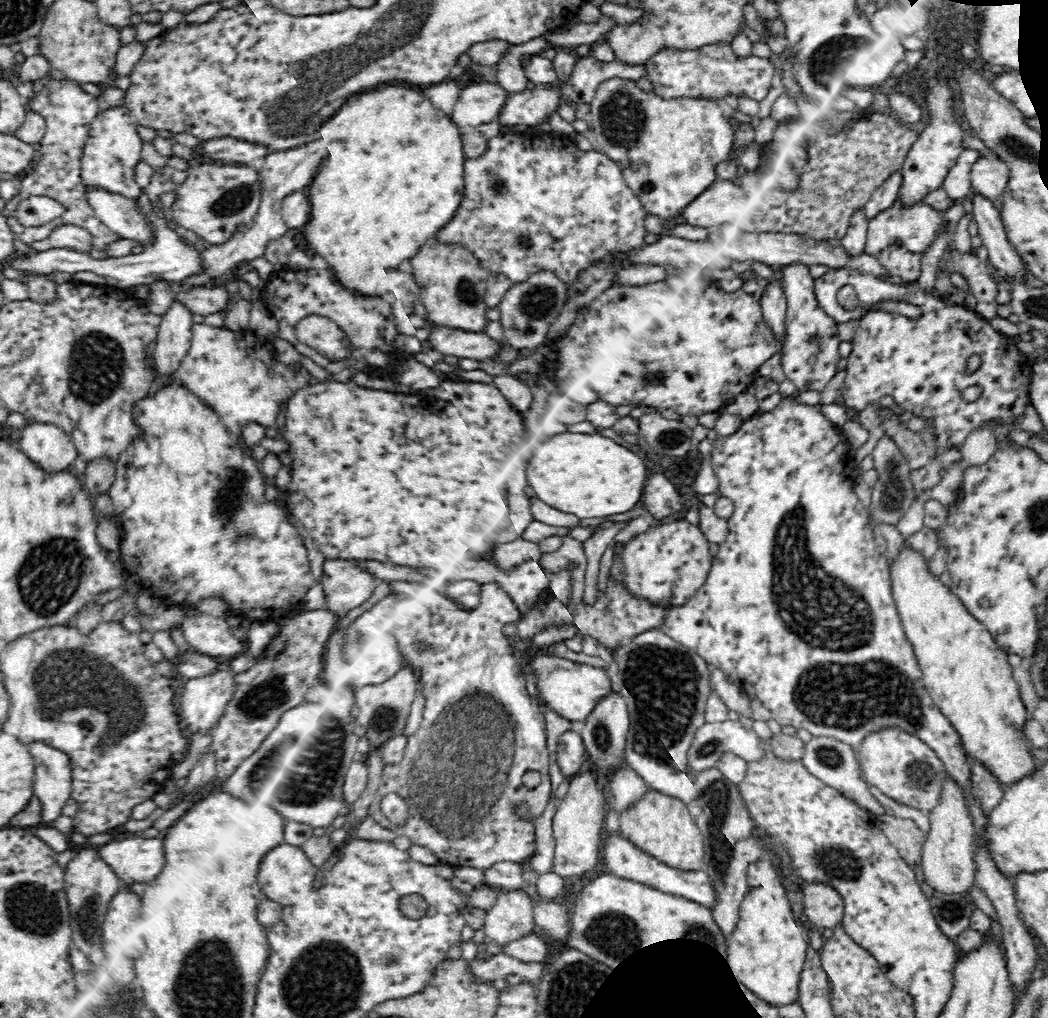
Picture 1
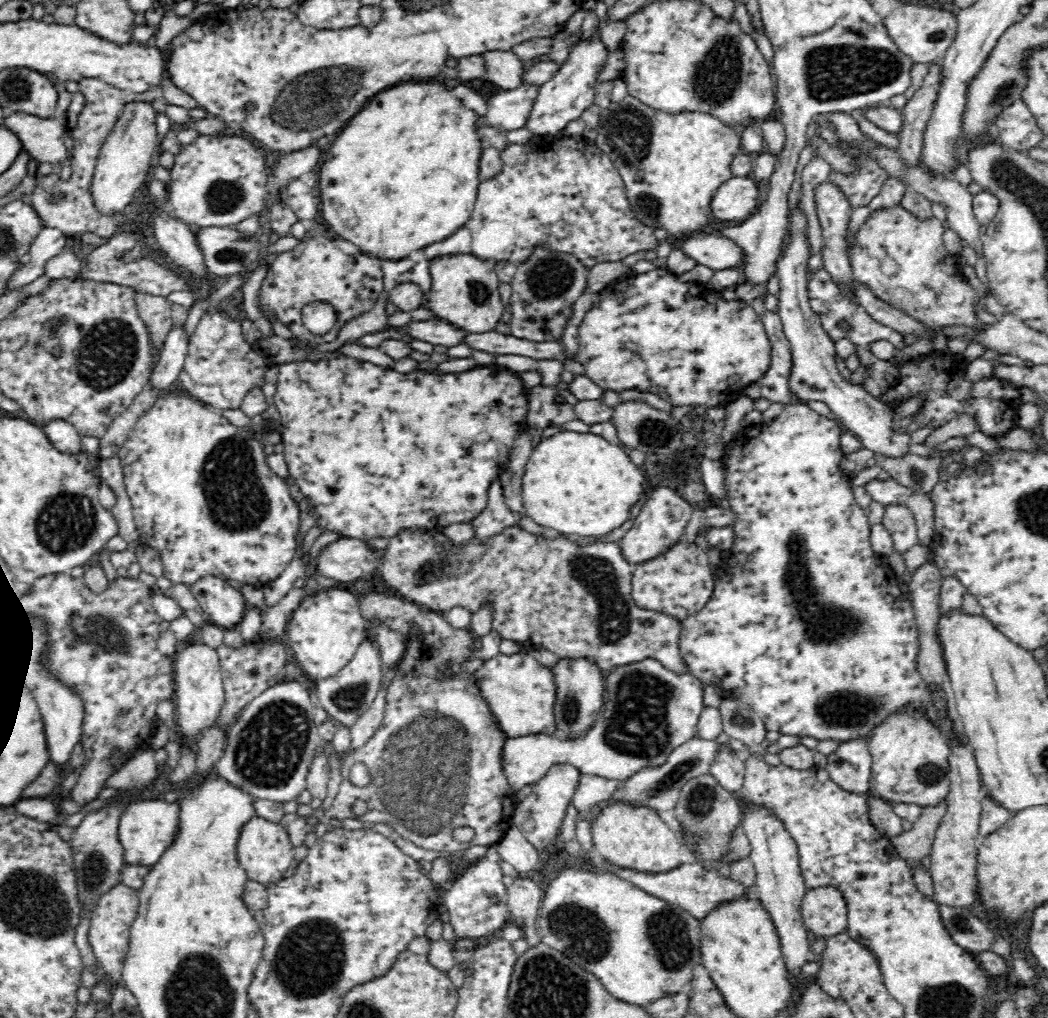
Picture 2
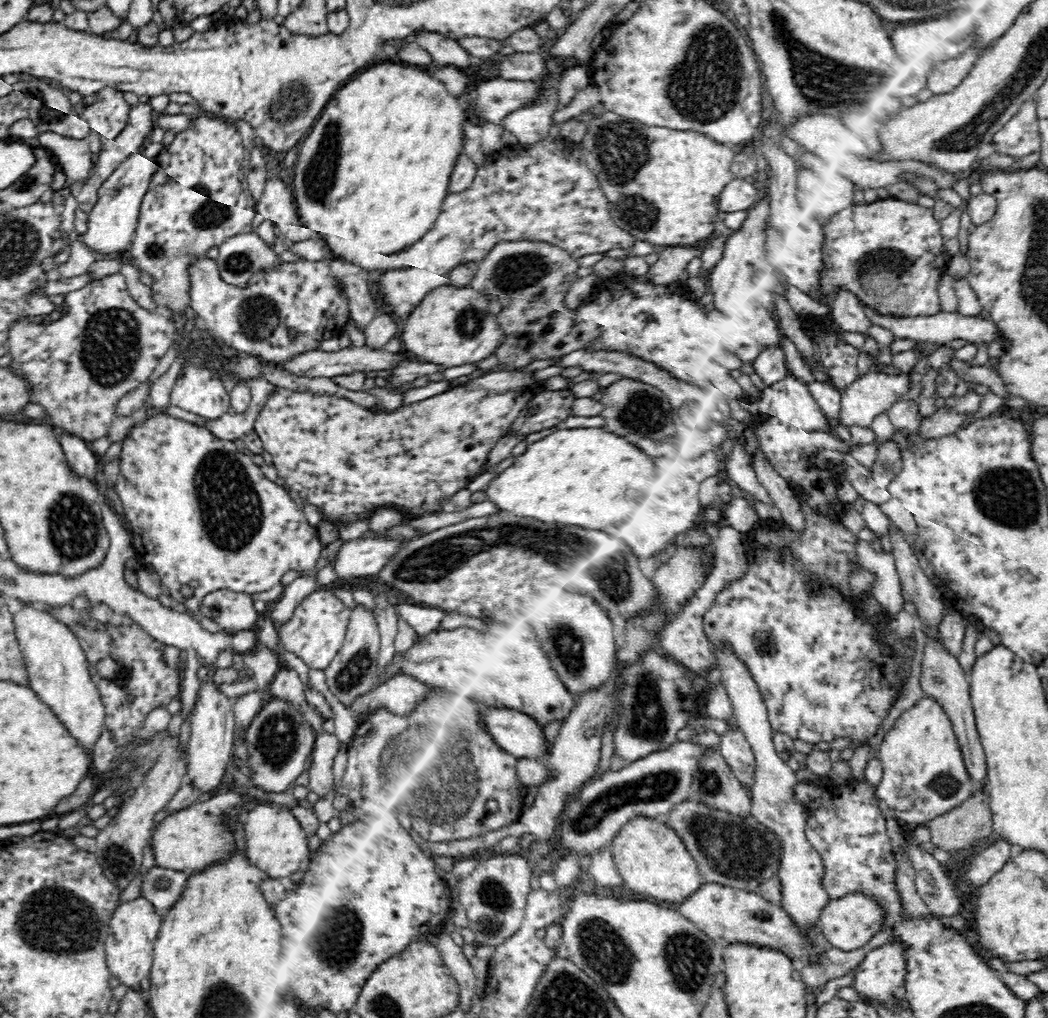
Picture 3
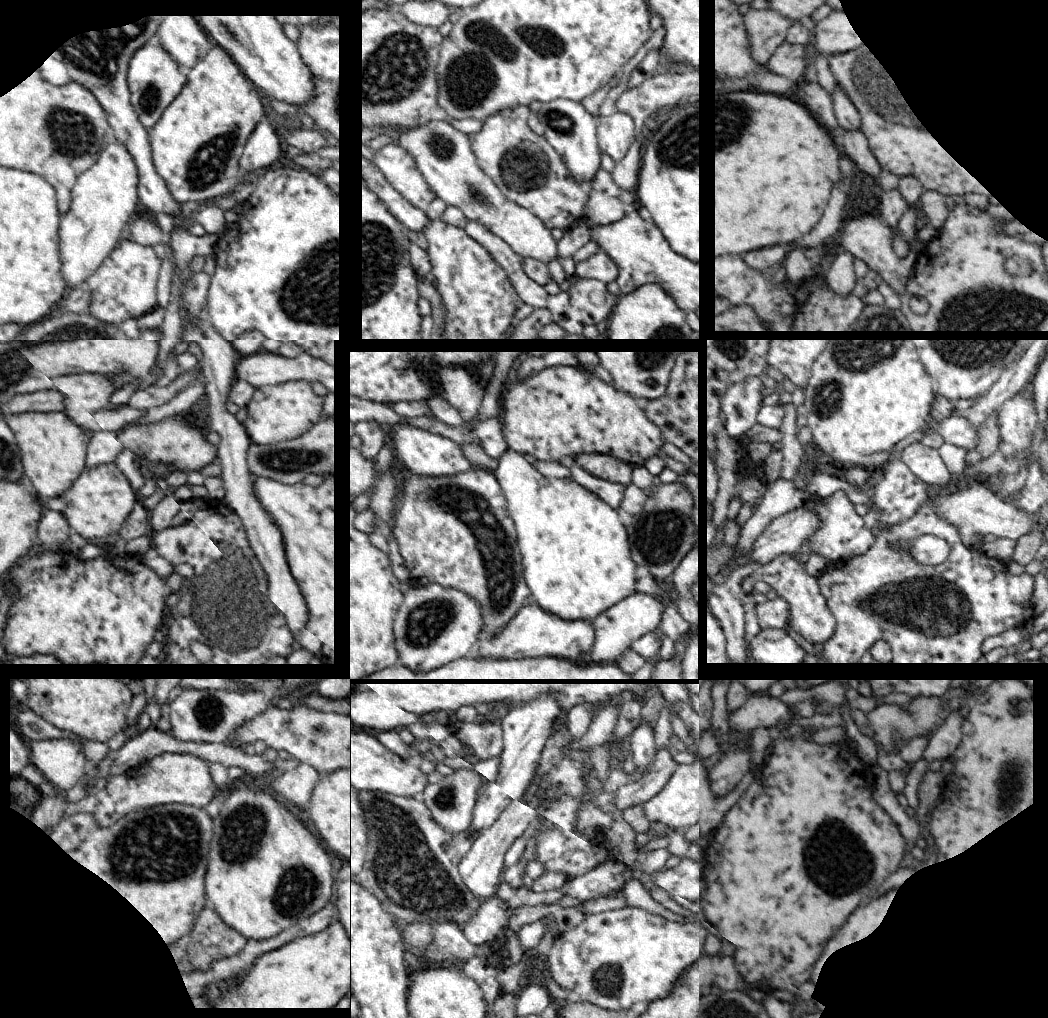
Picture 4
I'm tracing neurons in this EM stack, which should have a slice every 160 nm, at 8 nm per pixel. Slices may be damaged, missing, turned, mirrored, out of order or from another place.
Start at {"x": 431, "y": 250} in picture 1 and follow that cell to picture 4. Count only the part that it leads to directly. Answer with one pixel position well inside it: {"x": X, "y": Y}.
{"x": 649, "y": 332}

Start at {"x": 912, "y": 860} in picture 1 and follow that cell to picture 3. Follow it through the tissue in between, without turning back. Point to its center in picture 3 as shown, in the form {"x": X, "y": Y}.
{"x": 956, "y": 830}

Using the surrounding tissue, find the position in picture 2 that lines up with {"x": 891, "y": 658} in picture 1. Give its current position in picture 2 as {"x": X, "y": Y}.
{"x": 915, "y": 666}

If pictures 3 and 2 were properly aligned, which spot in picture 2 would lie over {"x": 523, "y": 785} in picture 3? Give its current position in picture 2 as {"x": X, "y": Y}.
{"x": 509, "y": 798}

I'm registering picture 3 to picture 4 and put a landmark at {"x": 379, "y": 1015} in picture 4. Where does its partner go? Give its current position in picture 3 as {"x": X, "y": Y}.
{"x": 825, "y": 968}

